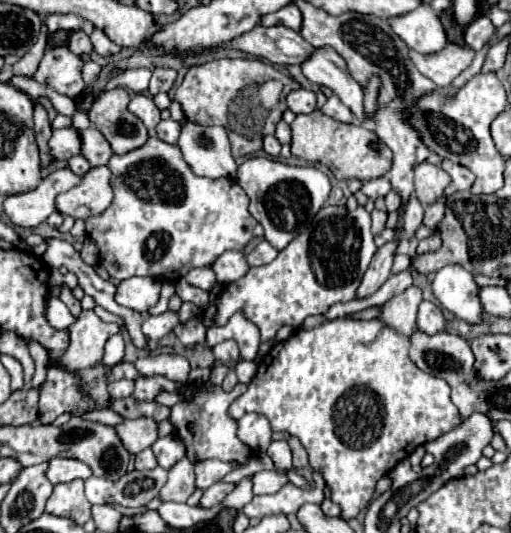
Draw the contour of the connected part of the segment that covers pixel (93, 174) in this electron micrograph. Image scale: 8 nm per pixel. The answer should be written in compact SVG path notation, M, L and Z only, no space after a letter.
M107 165L91 167L81 183L57 197L57 209L73 219L87 219L103 213L113 201L111 171Z

